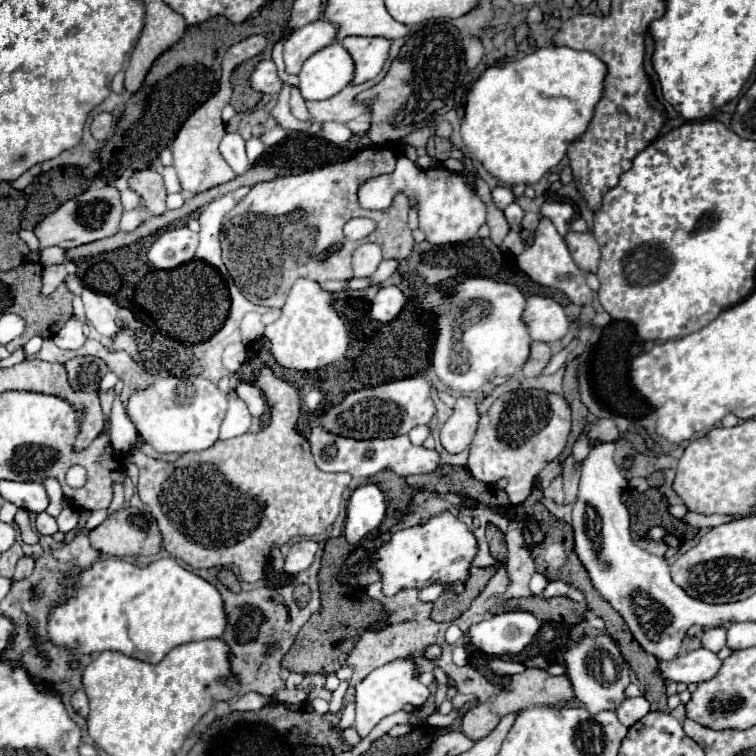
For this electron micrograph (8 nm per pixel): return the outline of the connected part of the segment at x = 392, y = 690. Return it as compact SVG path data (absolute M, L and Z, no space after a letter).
M412 656L392 660L376 670L372 670L360 684L356 684L356 726L358 734L364 738L382 718L402 710L406 704L422 706L428 698L428 688L420 684L418 664Z

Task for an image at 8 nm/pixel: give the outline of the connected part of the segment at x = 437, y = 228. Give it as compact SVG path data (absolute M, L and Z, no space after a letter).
M404 154L396 160L396 170L386 176L378 176L360 186L358 200L362 208L386 210L390 206L390 192L404 192L410 200L418 202L420 230L430 244L454 244L476 236L478 228L486 222L486 206L478 194L464 182L462 176L446 170L420 170Z

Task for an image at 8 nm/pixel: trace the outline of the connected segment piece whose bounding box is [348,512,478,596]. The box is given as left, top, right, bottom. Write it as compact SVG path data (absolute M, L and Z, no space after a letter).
M440 512L426 520L424 524L392 532L390 540L370 550L368 556L360 558L356 564L348 566L352 576L360 576L374 568L382 580L384 596L394 596L406 588L426 588L430 584L442 584L444 590L460 594L470 578L470 568L478 550L478 540L474 532L456 516Z

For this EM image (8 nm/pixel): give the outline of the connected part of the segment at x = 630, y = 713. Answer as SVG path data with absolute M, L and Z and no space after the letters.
M638 696L638 698L626 698L620 708L614 710L618 720L624 724L624 726L632 726L636 720L640 720L642 716L646 716L650 712L650 704L644 696Z

